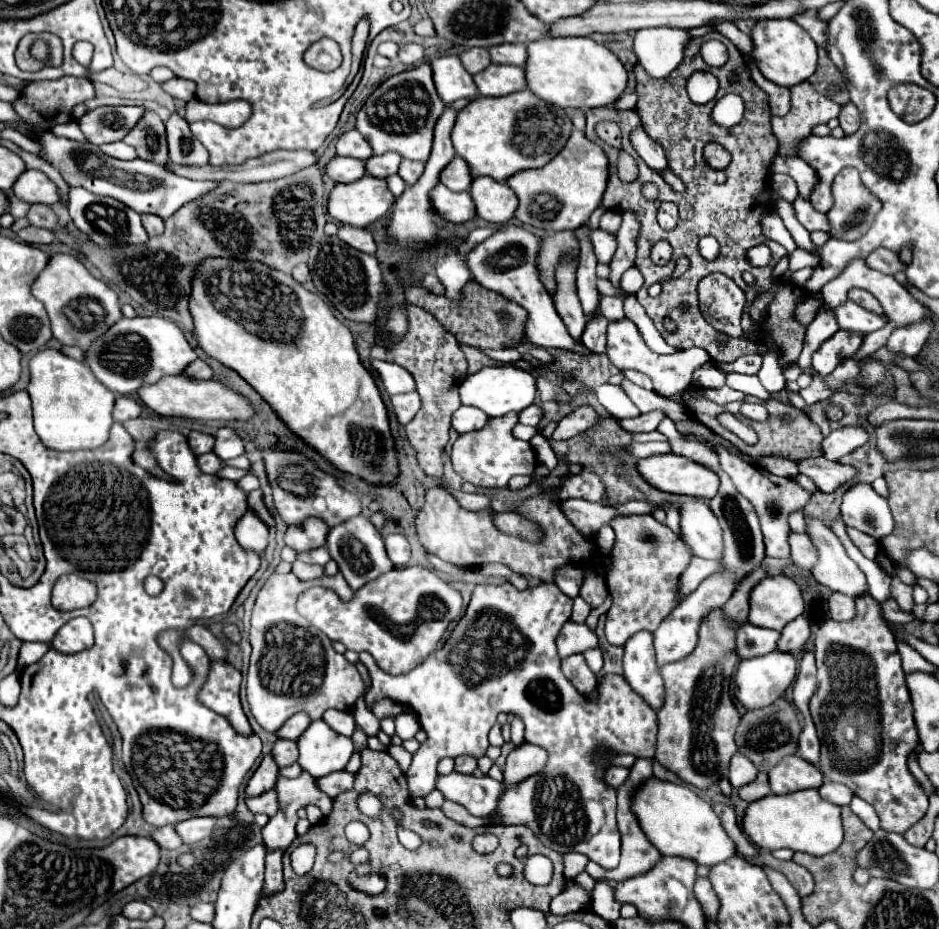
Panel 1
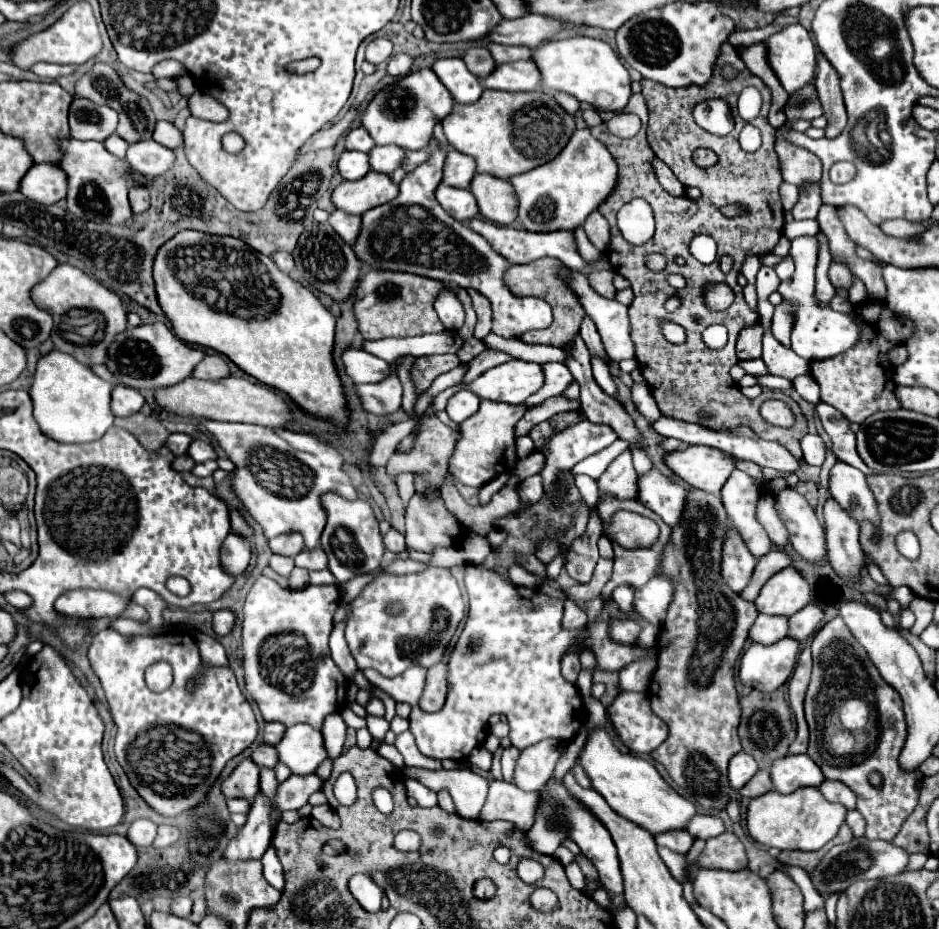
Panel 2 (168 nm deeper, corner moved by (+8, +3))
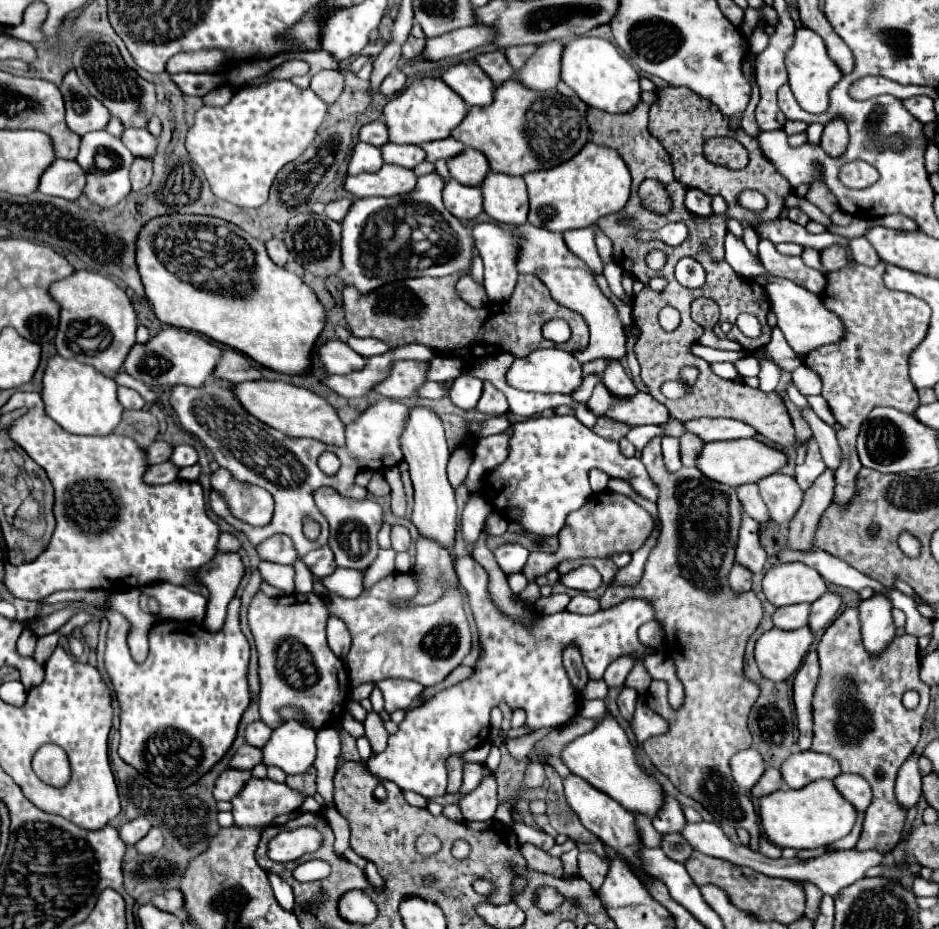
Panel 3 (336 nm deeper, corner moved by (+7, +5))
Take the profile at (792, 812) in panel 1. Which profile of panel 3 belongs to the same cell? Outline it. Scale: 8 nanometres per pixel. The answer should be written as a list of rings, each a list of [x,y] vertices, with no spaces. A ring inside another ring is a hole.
[[[817,780],[801,790],[777,790],[759,800],[761,830],[769,842],[779,848],[817,848],[841,840],[853,828],[857,810],[843,800],[831,780]]]

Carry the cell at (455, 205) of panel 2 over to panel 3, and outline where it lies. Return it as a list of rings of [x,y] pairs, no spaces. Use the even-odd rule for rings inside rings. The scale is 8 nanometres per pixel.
[[[449,180],[443,188],[445,208],[459,220],[473,220],[481,214],[481,190],[477,186],[463,186],[457,180]]]

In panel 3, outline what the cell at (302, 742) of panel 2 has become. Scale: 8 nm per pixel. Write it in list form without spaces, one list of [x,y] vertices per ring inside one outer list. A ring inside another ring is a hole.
[[[289,720],[283,726],[279,726],[277,730],[273,730],[269,742],[263,746],[263,764],[265,766],[279,766],[283,772],[287,774],[303,774],[307,772],[307,768],[313,766],[317,756],[317,746],[315,746],[315,730]]]

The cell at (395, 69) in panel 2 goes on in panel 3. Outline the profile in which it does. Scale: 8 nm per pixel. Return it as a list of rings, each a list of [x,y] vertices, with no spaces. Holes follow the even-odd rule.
[[[395,70],[395,72],[391,72],[391,74],[383,80],[383,84],[381,84],[379,92],[381,92],[381,94],[385,94],[385,96],[395,96],[397,92],[401,92],[401,90],[405,88],[405,82],[407,82],[405,72]]]

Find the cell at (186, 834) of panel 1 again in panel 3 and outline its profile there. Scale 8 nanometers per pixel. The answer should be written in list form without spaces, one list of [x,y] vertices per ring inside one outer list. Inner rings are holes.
[[[151,828],[149,834],[135,844],[135,848],[141,854],[155,854],[155,852],[159,852],[159,848],[163,848],[163,844],[165,844],[163,832],[159,832],[159,828]]]

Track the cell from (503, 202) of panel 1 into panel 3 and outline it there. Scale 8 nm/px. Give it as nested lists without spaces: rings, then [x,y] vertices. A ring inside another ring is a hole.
[[[489,172],[481,182],[483,210],[501,224],[521,226],[527,222],[527,188],[523,178]]]

